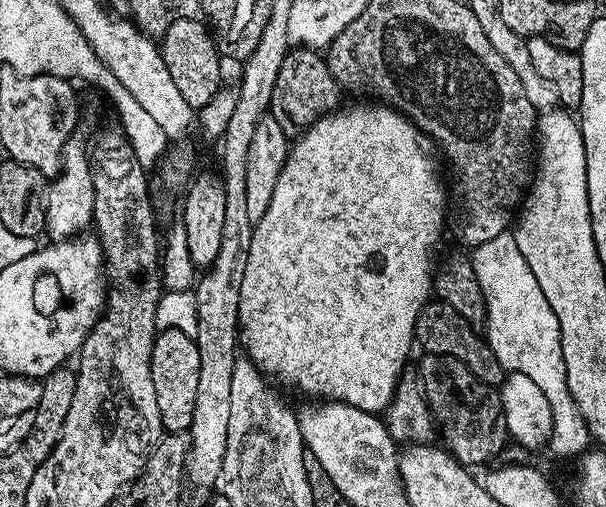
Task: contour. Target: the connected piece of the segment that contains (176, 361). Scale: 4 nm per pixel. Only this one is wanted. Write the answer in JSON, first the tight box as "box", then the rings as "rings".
{"box":[150,328,200,434],"rings":[[[176,328],[159,329],[154,336],[150,371],[152,384],[156,388],[156,408],[160,408],[163,431],[166,434],[187,433],[195,411],[200,375],[200,350],[195,335],[185,334]]]}

